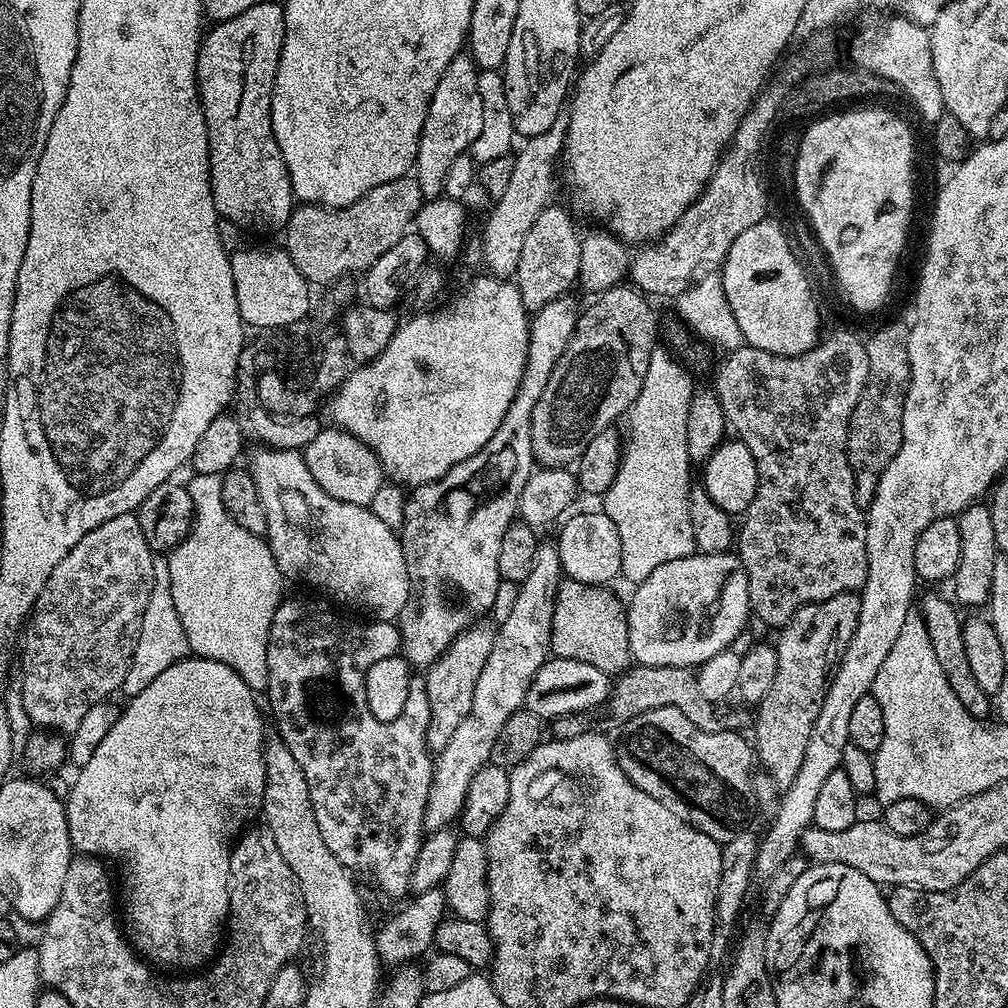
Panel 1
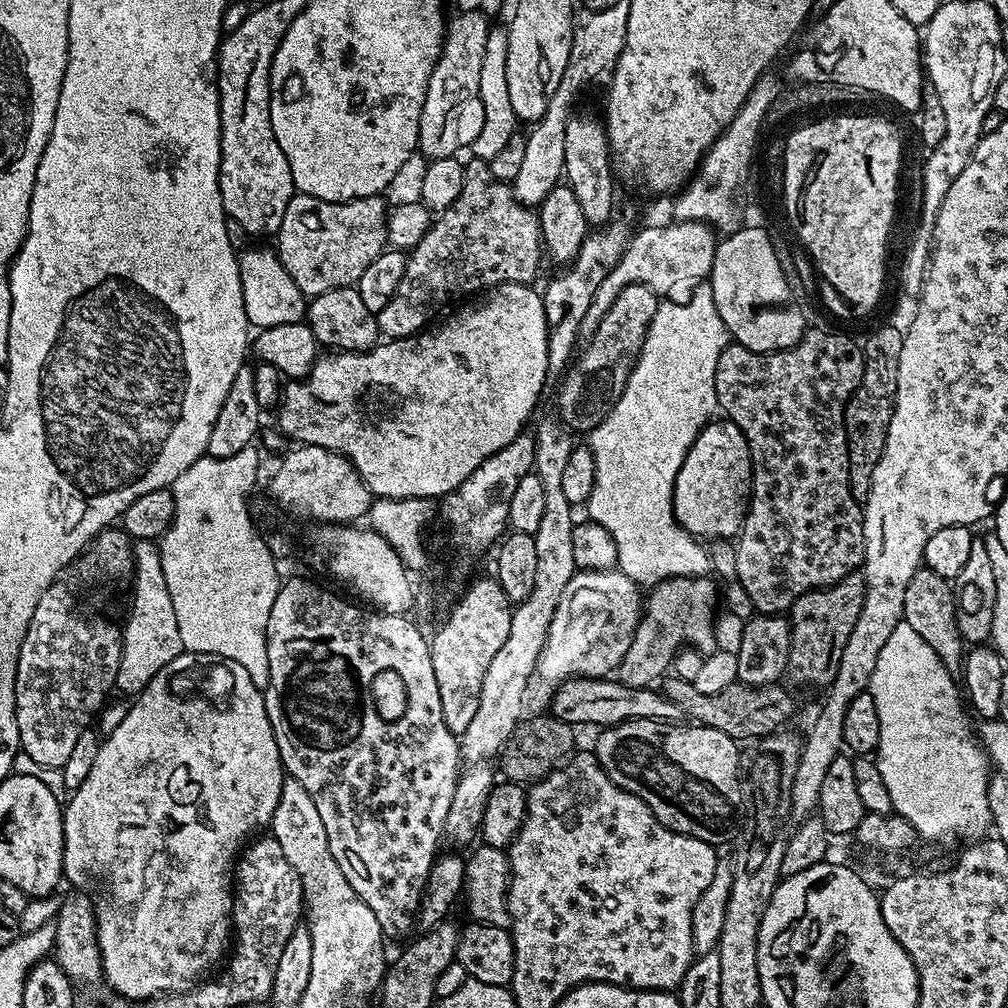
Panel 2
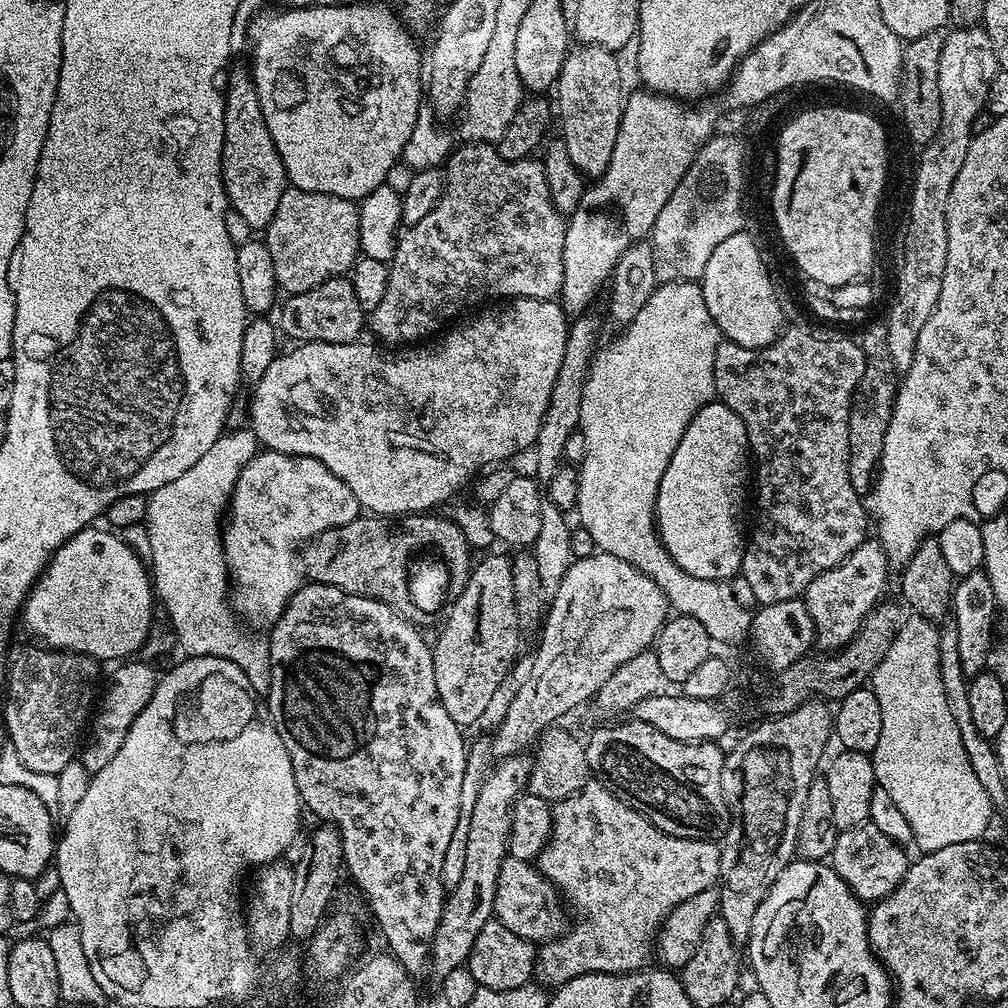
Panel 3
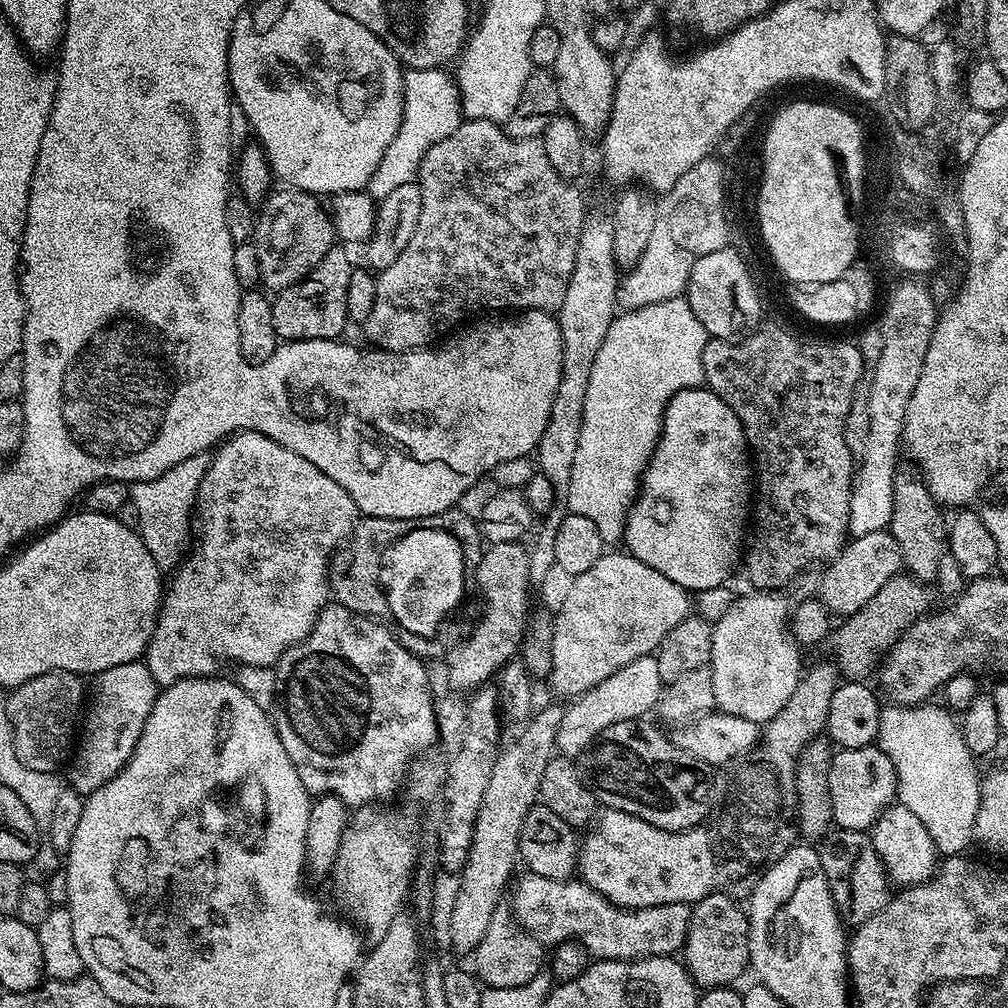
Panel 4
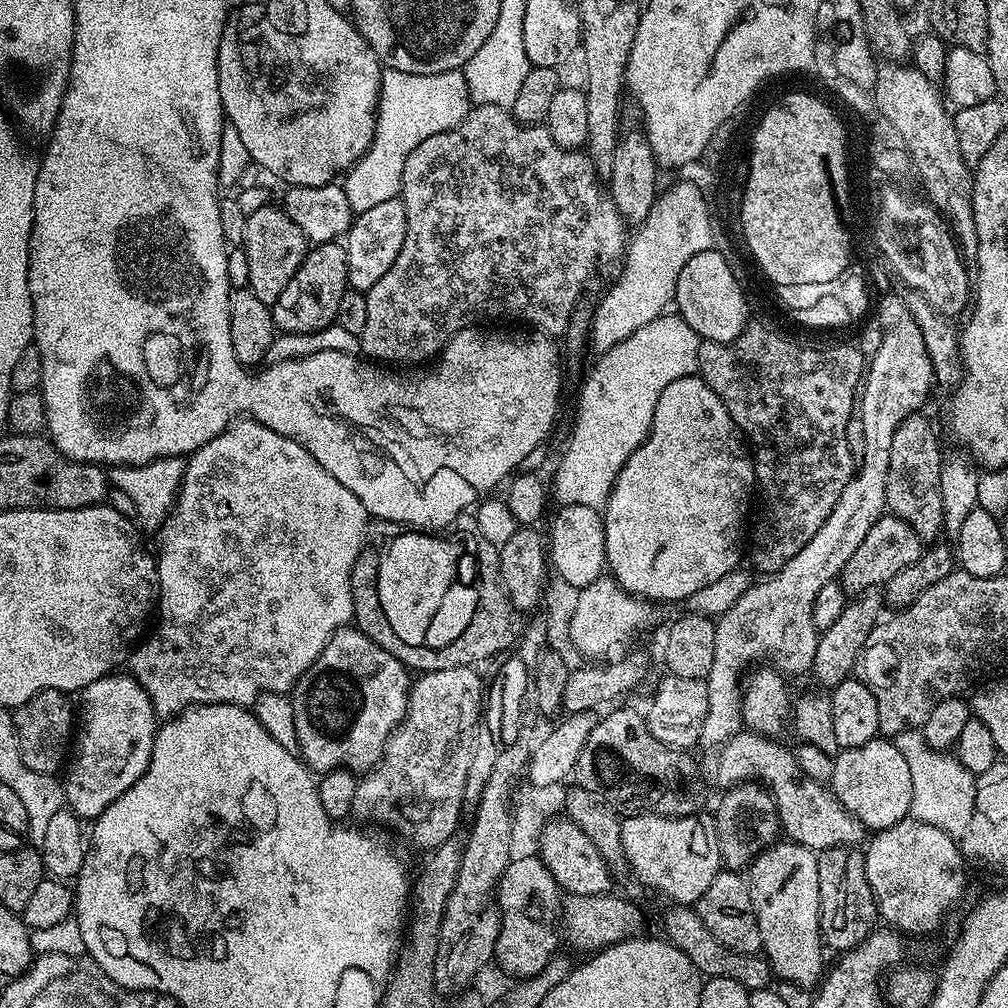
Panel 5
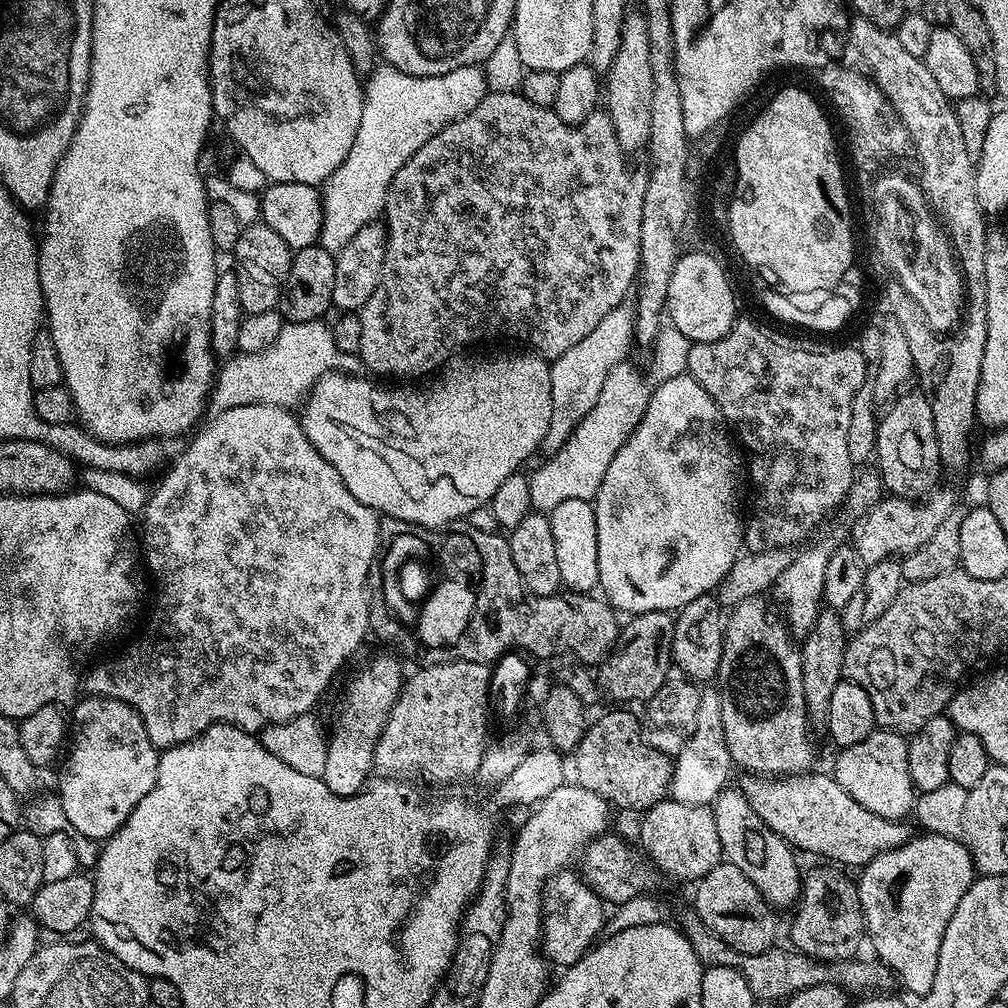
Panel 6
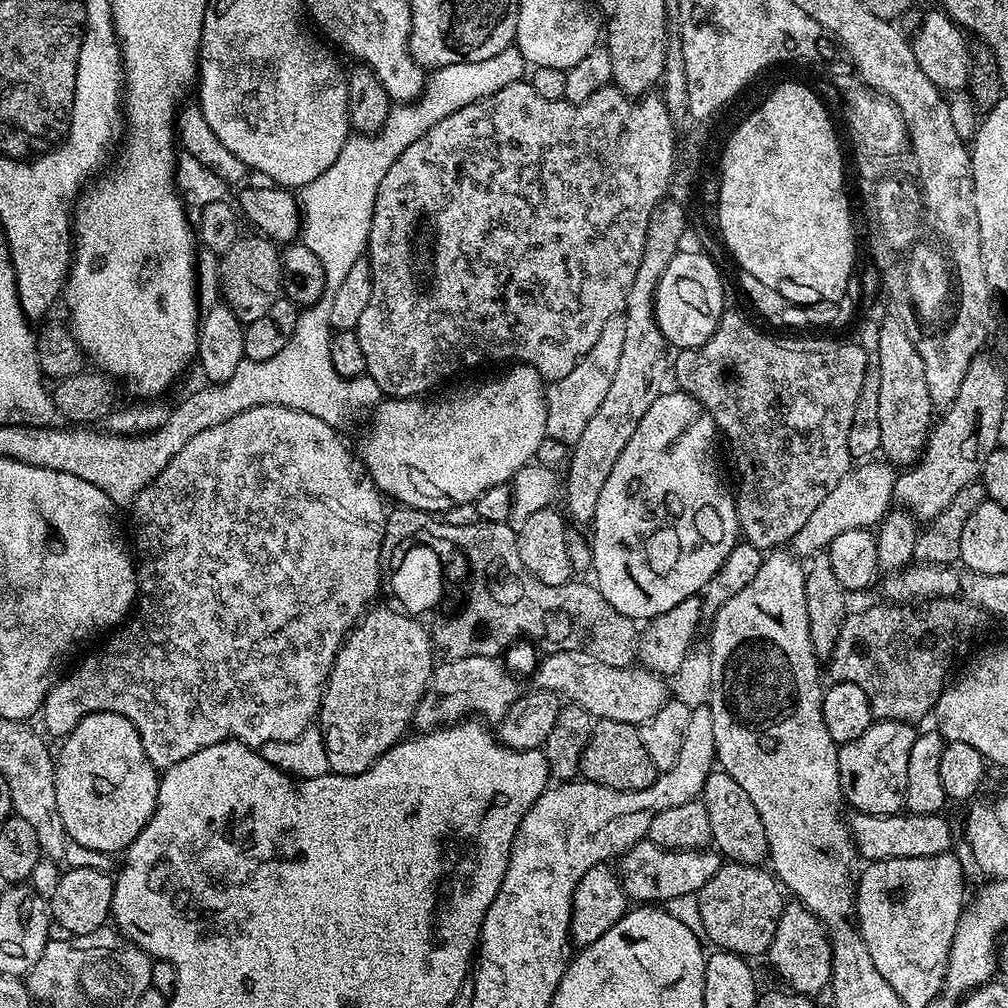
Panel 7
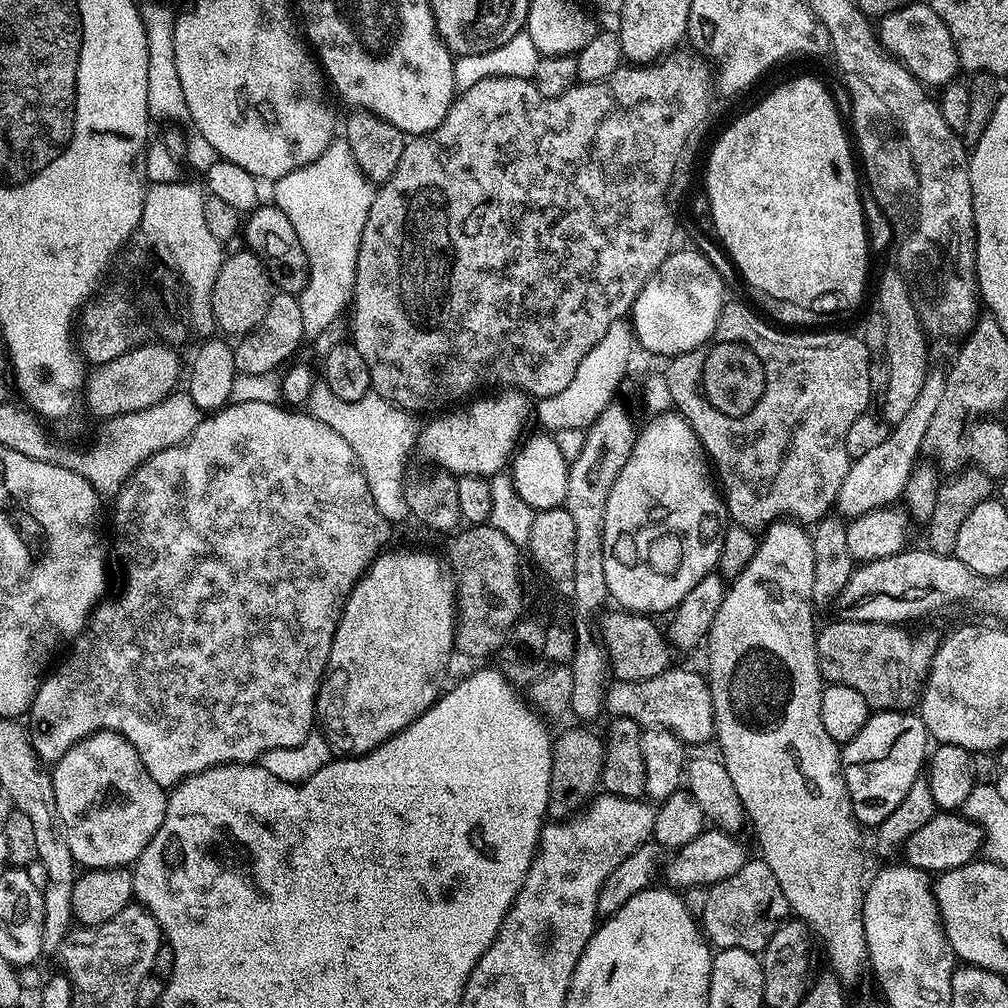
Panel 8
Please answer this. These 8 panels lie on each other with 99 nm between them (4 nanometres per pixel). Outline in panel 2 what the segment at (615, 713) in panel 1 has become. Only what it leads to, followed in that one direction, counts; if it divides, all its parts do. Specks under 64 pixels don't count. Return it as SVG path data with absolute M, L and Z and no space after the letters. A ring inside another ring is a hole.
M677 678L665 679L662 691L674 706L678 706L681 713L689 721L697 725L722 730L722 734L730 734L738 742L755 741L757 738L770 736L774 732L781 731L784 724L796 712L796 700L783 687L783 683L767 684L761 688L752 688L748 684L739 682L726 686L719 694L701 694L694 687L691 680Z

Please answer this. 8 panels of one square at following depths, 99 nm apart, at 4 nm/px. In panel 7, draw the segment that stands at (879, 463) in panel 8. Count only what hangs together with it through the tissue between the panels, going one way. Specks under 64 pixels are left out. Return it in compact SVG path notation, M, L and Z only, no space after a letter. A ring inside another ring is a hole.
M864 462L853 467L841 478L838 486L834 486L834 490L830 490L830 494L822 498L822 503L815 508L814 514L806 518L802 530L794 534L790 542L790 551L793 556L797 558L817 556L818 553L828 549L830 542L834 542L838 534L842 534L845 530L858 530L859 528L875 529L888 515L894 502L892 495L898 472L891 463L872 463L876 462Z

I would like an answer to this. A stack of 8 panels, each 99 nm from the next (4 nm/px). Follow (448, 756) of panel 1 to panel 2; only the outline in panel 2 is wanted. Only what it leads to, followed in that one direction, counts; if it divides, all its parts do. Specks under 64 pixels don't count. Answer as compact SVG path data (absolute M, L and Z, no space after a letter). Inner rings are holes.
M552 416L546 417L534 429L534 473L541 480L542 490L545 491L545 509L534 535L534 547L538 554L534 590L530 590L530 598L513 607L510 636L506 638L502 650L494 654L489 668L486 669L486 678L482 680L482 694L478 698L478 711L470 721L470 726L466 726L466 730L459 733L460 755L469 765L491 761L512 738L521 723L526 712L527 684L534 674L535 664L546 644L550 622L554 619L554 612L561 601L566 584L578 571L576 524L572 521L574 505L566 498L566 494L562 494L562 473L574 447L574 433L563 420Z

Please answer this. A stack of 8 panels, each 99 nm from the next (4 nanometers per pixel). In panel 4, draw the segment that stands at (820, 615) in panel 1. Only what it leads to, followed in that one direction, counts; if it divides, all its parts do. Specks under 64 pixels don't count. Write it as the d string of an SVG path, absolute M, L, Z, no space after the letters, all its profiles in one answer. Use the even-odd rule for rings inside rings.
M891 531L875 532L874 534L862 534L852 536L844 547L827 561L828 569L820 580L820 592L818 598L828 607L829 613L837 617L853 616L886 582L890 577L901 571L900 547Z

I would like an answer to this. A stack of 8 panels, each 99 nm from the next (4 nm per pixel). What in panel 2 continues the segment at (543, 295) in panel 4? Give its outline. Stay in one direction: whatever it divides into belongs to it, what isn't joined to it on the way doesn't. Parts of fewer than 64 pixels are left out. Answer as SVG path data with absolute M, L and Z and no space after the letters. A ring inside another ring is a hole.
M475 158L469 161L464 164L462 191L458 198L454 198L452 205L431 221L425 236L407 253L406 274L402 274L394 298L390 298L384 309L376 313L381 337L400 340L404 336L414 336L427 329L435 321L432 319L459 296L468 296L471 292L480 294L500 284L531 285L532 279L539 274L540 259L543 261L546 256L539 215L529 205L517 202L511 187L491 173L489 161Z

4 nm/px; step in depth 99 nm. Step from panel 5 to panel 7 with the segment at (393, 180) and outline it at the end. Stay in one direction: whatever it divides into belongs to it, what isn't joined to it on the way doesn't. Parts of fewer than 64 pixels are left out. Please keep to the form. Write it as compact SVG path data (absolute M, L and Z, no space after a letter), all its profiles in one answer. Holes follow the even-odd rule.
M516 47L486 58L486 62L458 62L454 66L442 66L431 73L426 87L415 102L400 102L389 107L388 115L380 126L378 134L352 134L342 146L334 166L314 182L310 182L299 193L298 201L302 213L302 242L322 262L329 289L342 286L346 273L354 262L360 260L368 247L370 222L374 210L374 198L386 170L394 166L398 154L410 142L418 142L426 130L430 130L442 118L470 106L508 84L523 81L526 76L526 61Z

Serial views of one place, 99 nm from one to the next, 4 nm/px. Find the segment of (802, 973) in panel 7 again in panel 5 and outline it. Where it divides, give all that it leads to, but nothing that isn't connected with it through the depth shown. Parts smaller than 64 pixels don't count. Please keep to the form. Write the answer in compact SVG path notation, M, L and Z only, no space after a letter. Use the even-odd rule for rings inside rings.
M852 846L828 848L817 855L816 861L820 895L820 939L829 949L832 947L836 954L843 954L851 948L857 948L878 924L876 899L866 878L864 854Z

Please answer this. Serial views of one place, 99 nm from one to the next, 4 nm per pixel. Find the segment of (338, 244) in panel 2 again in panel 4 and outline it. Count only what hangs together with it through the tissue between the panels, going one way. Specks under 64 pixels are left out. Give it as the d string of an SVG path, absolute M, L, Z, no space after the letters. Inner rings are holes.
M291 186L281 189L281 192L273 191L259 205L254 237L260 267L259 283L271 290L289 288L303 280L334 247L332 218L325 209L324 212L320 209L316 201L319 199L311 192L302 192Z

